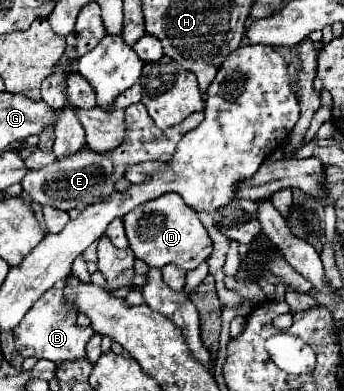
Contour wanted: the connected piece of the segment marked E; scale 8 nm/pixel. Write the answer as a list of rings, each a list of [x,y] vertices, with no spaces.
[[[135,103],[135,105],[127,107],[125,121],[127,121],[127,135],[125,135],[123,145],[119,145],[117,149],[113,149],[109,153],[97,153],[85,145],[85,149],[81,149],[79,153],[75,153],[63,161],[55,161],[39,171],[29,171],[21,181],[23,191],[31,197],[31,201],[35,201],[39,205],[51,205],[61,211],[69,211],[69,209],[83,211],[87,205],[111,195],[113,185],[123,177],[123,173],[129,165],[143,163],[143,161],[169,161],[171,155],[175,153],[175,147],[181,141],[181,137],[187,131],[195,129],[203,121],[203,113],[201,111],[191,113],[183,123],[161,131],[151,121],[145,105]]]

